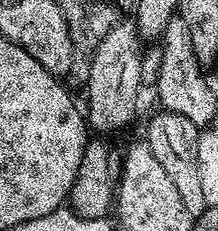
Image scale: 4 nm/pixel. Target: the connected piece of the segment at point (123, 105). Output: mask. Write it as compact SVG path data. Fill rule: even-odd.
M122 19L102 38L89 64L89 112L87 124L94 133L117 132L129 124L133 107L137 104L137 91L143 87L141 78L142 49L139 50L137 26L132 19Z

